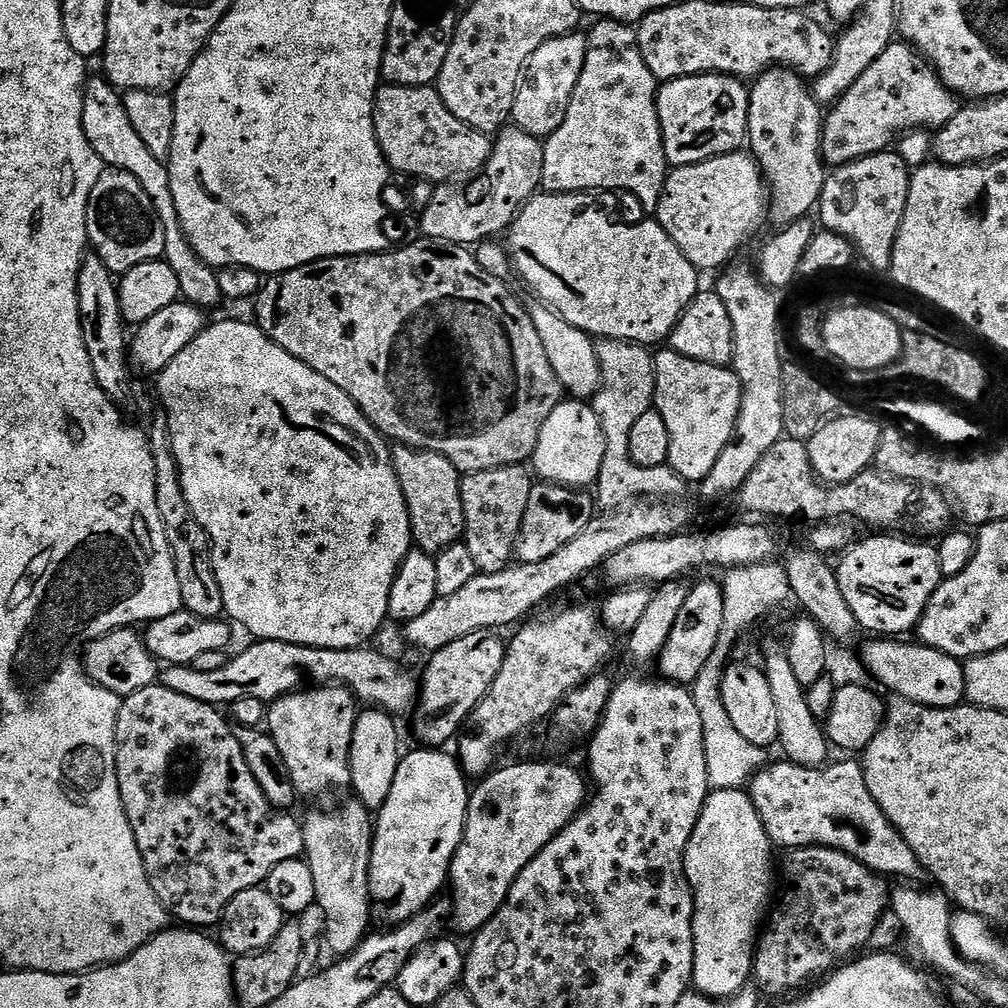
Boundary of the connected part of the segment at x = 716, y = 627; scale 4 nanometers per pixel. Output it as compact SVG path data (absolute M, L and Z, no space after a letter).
M704 580L701 584L692 584L688 589L688 597L686 598L686 606L682 606L682 610L678 614L678 622L674 622L674 630L670 630L670 638L666 638L666 646L662 646L658 657L658 665L660 664L659 675L665 681L681 686L691 686L698 678L698 674L702 674L702 666L706 666L706 662L710 659L710 654L714 654L714 646L718 646L718 634L722 634L722 626L724 625L724 594L725 589L720 588L712 580Z

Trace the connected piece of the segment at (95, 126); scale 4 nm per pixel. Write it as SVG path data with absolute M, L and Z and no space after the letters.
M97 74L93 80L91 77L84 85L82 130L86 130L86 142L94 146L94 154L98 154L101 162L108 168L117 168L126 174L134 174L134 178L138 178L138 186L142 186L142 190L146 190L146 195L150 197L150 202L154 202L154 210L158 210L158 218L162 218L162 230L166 234L166 246L162 258L178 277L181 297L187 303L205 310L211 310L222 304L224 295L222 289L218 287L217 269L198 258L198 254L190 246L182 230L182 222L178 218L178 206L174 206L174 194L170 194L167 163L150 154L150 149L134 130L130 114L126 114L123 95L109 84L103 75Z

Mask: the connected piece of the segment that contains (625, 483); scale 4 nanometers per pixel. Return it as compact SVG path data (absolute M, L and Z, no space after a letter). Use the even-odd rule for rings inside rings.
M605 339L596 344L596 353L600 363L600 388L594 397L594 407L606 438L606 458L602 458L602 470L594 485L599 507L601 504L604 507L601 509L615 510L641 498L679 497L681 485L671 468L643 468L630 458L630 426L634 426L642 414L653 411L656 399L653 353L643 344Z

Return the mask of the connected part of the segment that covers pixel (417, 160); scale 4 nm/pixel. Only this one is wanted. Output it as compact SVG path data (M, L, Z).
M384 84L376 90L374 130L378 146L393 173L405 172L420 180L433 180L433 185L456 182L459 176L471 178L481 172L492 153L489 133L479 132L466 122L454 118L442 102L435 87L415 88Z

